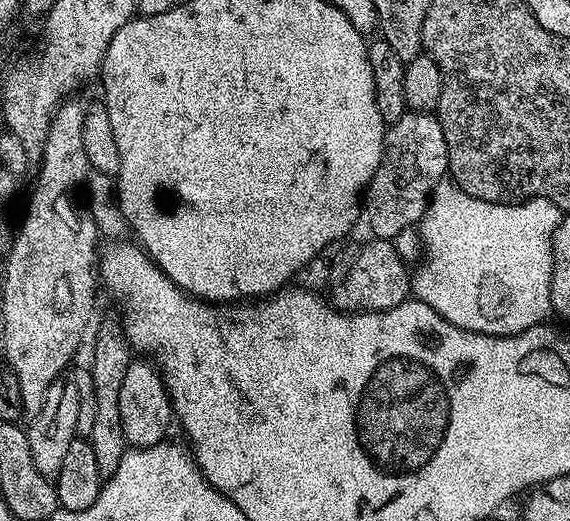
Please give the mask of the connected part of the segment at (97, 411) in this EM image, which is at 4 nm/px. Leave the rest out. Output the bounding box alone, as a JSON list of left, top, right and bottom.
[86,322,134,479]

